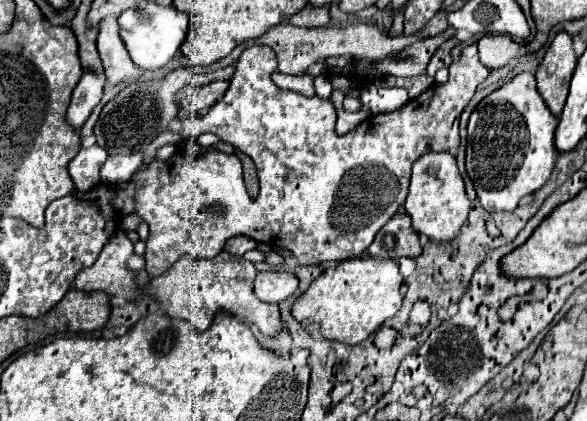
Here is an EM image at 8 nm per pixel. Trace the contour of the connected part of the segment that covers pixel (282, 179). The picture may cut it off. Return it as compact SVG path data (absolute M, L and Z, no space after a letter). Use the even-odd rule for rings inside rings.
M248 47L236 63L236 73L230 79L232 87L228 89L228 95L224 95L216 107L202 115L202 125L208 127L208 133L216 131L222 141L232 143L254 159L260 179L260 193L256 201L252 201L246 193L240 159L235 154L228 155L214 149L196 159L177 151L167 163L154 161L134 175L134 181L138 183L136 213L150 227L150 237L146 241L146 271L150 277L160 277L184 255L192 255L196 259L216 257L224 243L234 235L246 235L270 247L288 249L298 259L298 265L320 265L360 255L374 241L380 227L384 227L388 219L394 217L394 213L404 205L410 171L420 155L428 151L458 149L460 115L474 97L476 87L488 77L478 55L462 55L458 61L450 63L450 77L444 85L434 83L428 91L416 99L410 99L404 107L392 113L372 115L356 129L338 137L334 133L334 105L318 97L308 99L300 93L276 87L272 81L274 65L278 65L278 59L270 47ZM210 207L222 207L222 211L212 213Z

